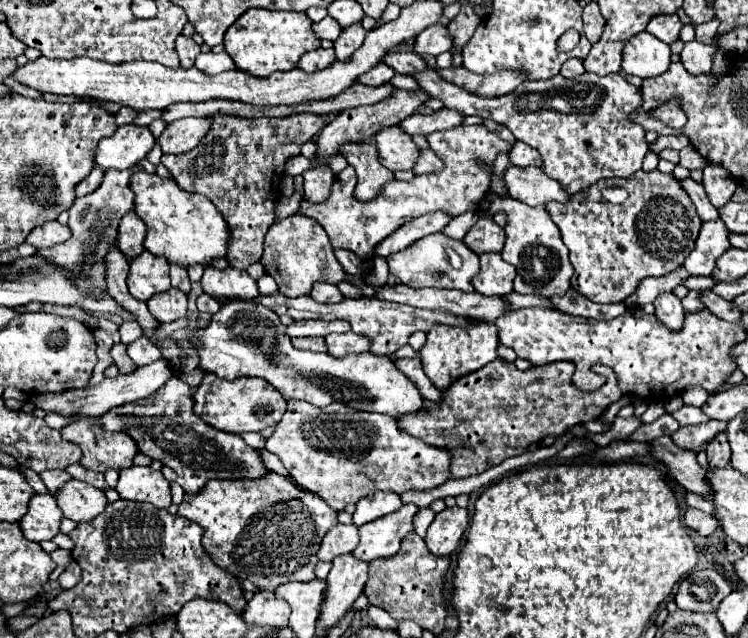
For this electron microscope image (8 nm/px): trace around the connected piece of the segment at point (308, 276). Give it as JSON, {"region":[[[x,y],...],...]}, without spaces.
{"region":[[[302,214],[288,216],[276,222],[268,230],[266,242],[264,242],[264,254],[260,262],[266,274],[270,274],[276,280],[278,290],[290,298],[308,296],[312,290],[312,284],[320,280],[330,284],[338,284],[346,280],[346,272],[342,270],[340,262],[334,256],[328,234],[324,234],[324,228],[316,220],[306,218]]]}

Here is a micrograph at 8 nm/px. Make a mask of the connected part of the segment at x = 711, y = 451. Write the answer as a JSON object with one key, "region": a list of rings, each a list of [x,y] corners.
{"region":[[[718,434],[712,442],[708,442],[706,446],[706,456],[708,456],[708,464],[712,468],[724,468],[730,464],[730,444],[726,434]]]}

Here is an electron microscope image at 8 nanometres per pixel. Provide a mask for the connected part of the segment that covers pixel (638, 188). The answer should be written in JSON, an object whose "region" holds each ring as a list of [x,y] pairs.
{"region":[[[638,170],[632,178],[626,178],[628,198],[624,204],[616,206],[604,200],[602,188],[590,186],[580,194],[574,194],[570,202],[548,202],[546,208],[562,232],[562,240],[570,250],[570,262],[574,266],[574,276],[570,280],[572,288],[580,294],[588,296],[592,302],[598,304],[614,304],[624,302],[628,294],[634,294],[636,286],[644,278],[658,278],[664,276],[684,264],[684,258],[694,250],[694,242],[698,238],[702,220],[696,214],[696,206],[692,204],[690,196],[684,192],[678,180],[672,174],[662,174],[660,170],[642,172]]]}

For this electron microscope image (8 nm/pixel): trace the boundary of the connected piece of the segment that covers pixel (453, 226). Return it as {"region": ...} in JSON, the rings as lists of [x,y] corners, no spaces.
{"region":[[[468,211],[456,218],[442,230],[450,238],[462,240],[471,227],[477,222],[479,215],[477,212]]]}

